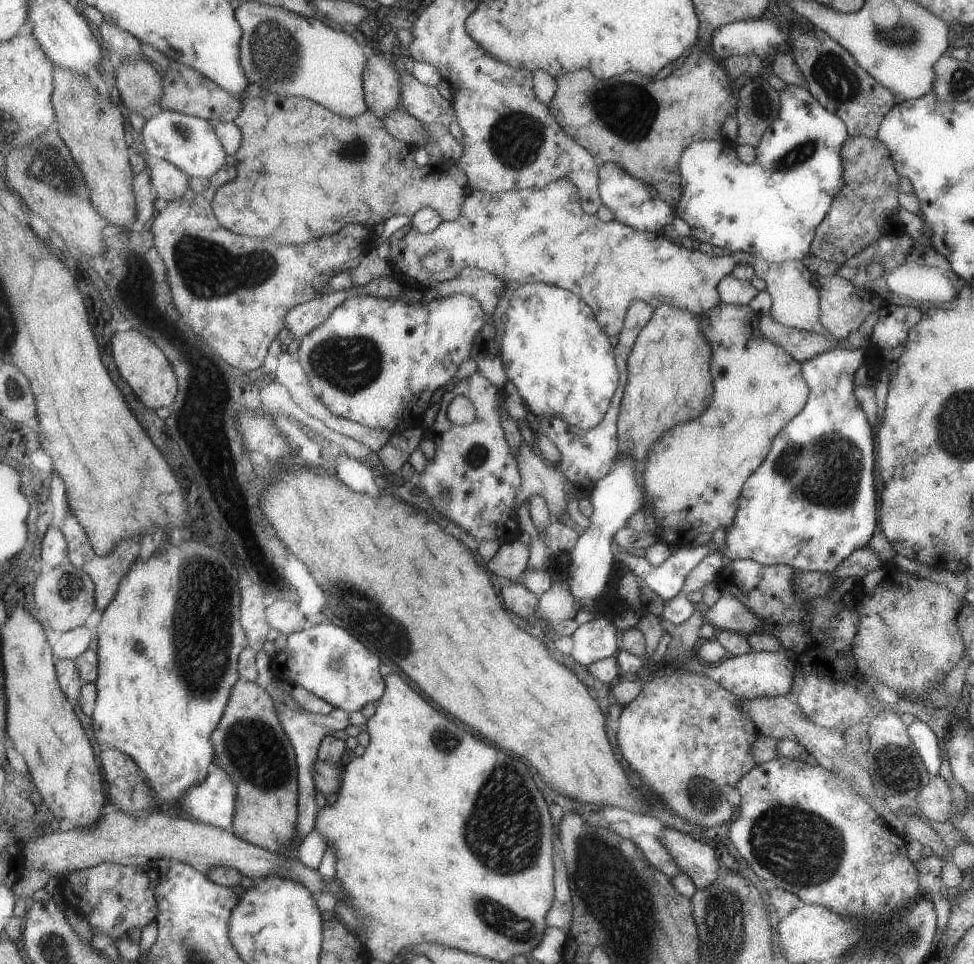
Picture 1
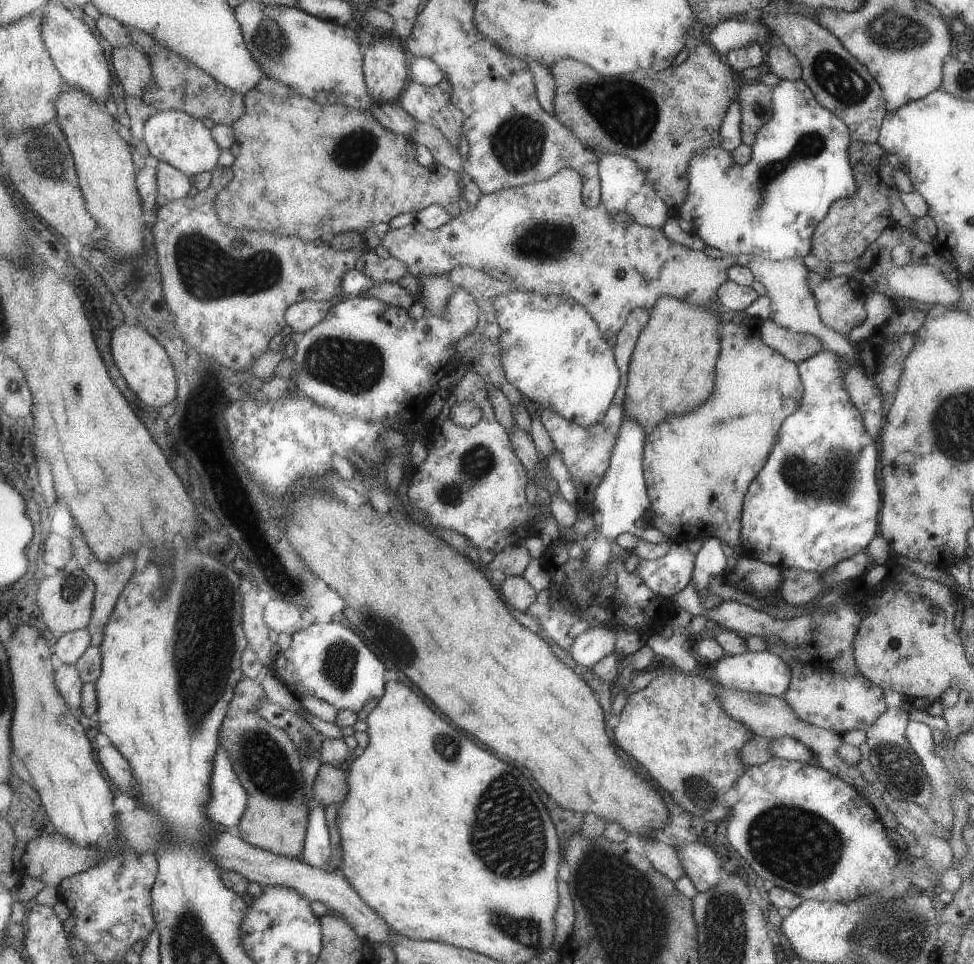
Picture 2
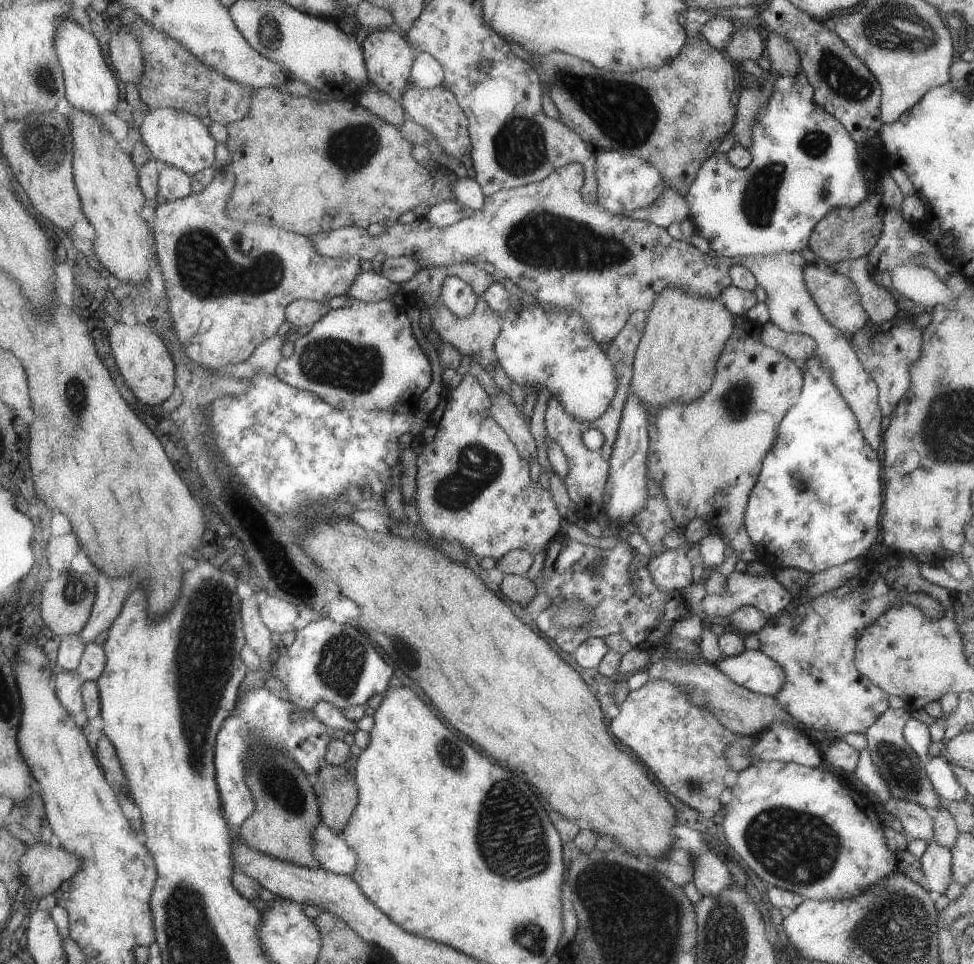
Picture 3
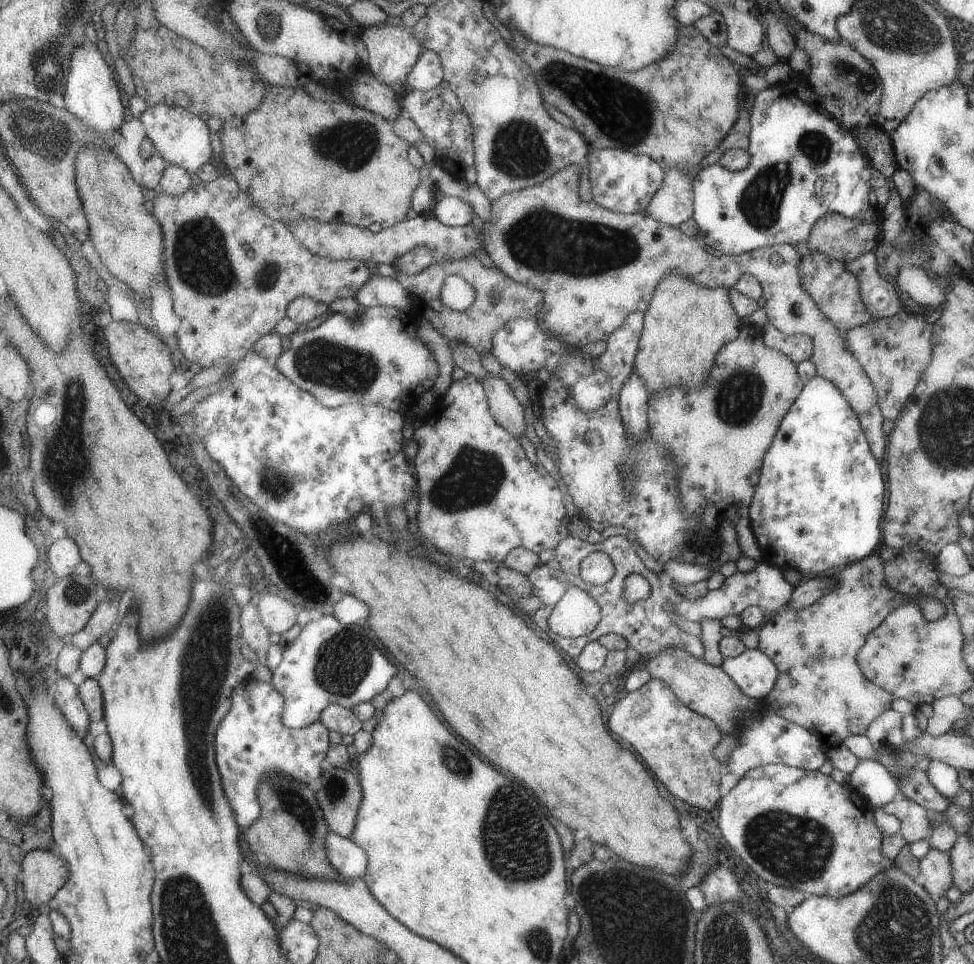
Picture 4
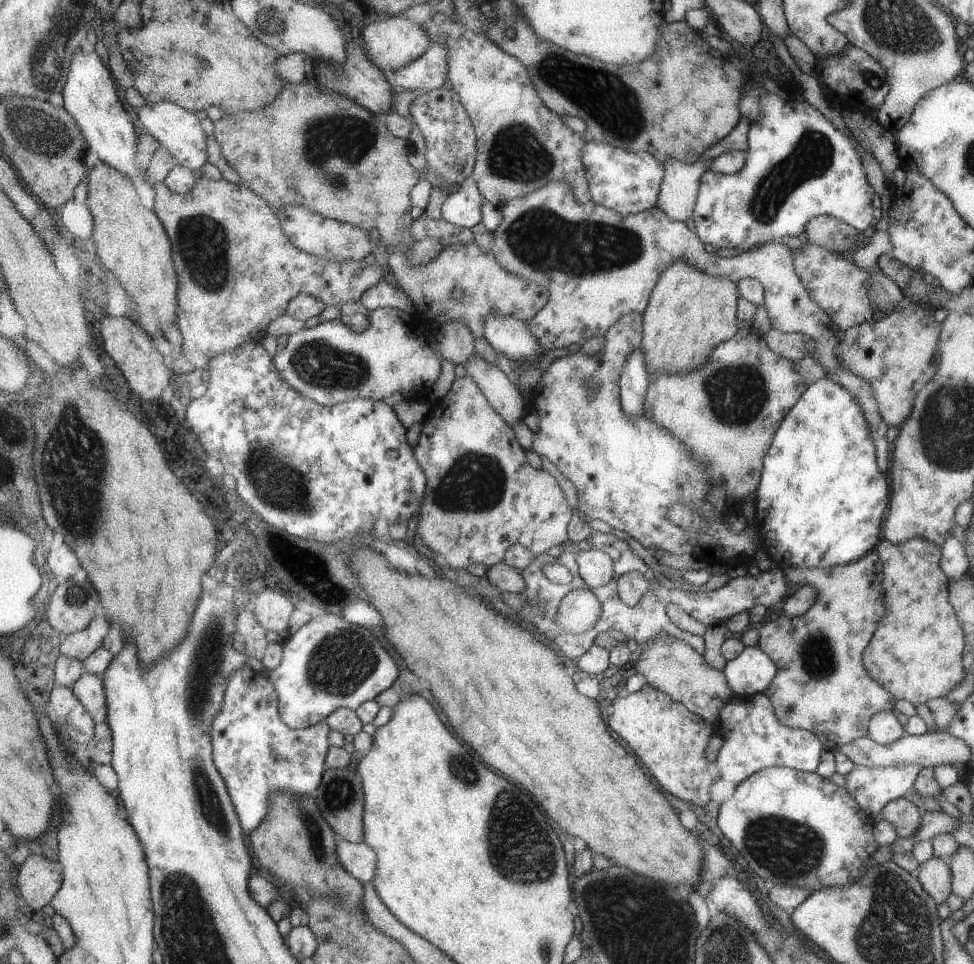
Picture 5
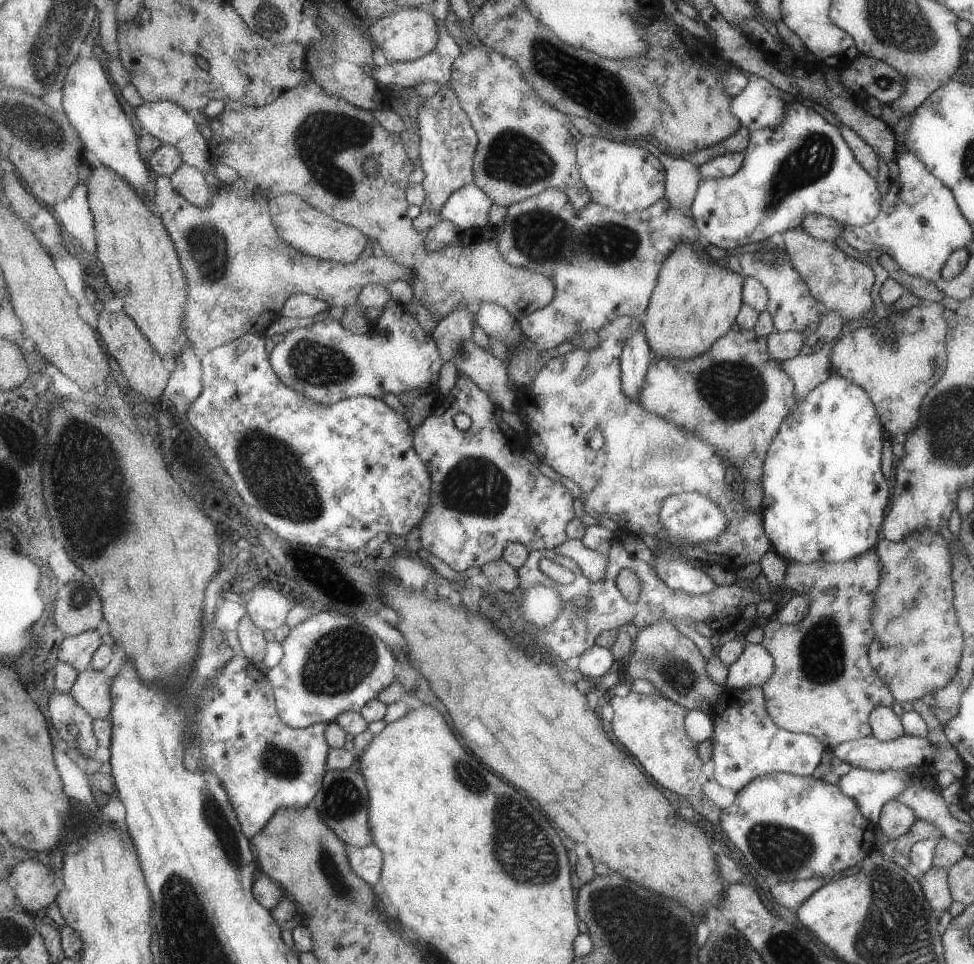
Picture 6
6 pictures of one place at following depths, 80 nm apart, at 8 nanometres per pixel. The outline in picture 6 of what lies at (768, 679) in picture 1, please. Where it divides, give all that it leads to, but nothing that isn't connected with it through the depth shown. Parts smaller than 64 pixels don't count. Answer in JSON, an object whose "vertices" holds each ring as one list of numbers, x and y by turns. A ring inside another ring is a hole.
{"vertices":[[744,641,744,651,727,667,726,688,744,690,749,686,762,686,772,677,775,664,772,656,761,644]]}

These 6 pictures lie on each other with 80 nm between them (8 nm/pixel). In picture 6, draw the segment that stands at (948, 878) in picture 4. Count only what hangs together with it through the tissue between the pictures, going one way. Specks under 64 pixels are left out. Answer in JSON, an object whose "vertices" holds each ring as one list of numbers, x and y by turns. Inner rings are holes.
{"vertices":[[931,867,919,879,920,888,929,906,941,915,949,910,952,902,947,888,946,875,946,870]]}

